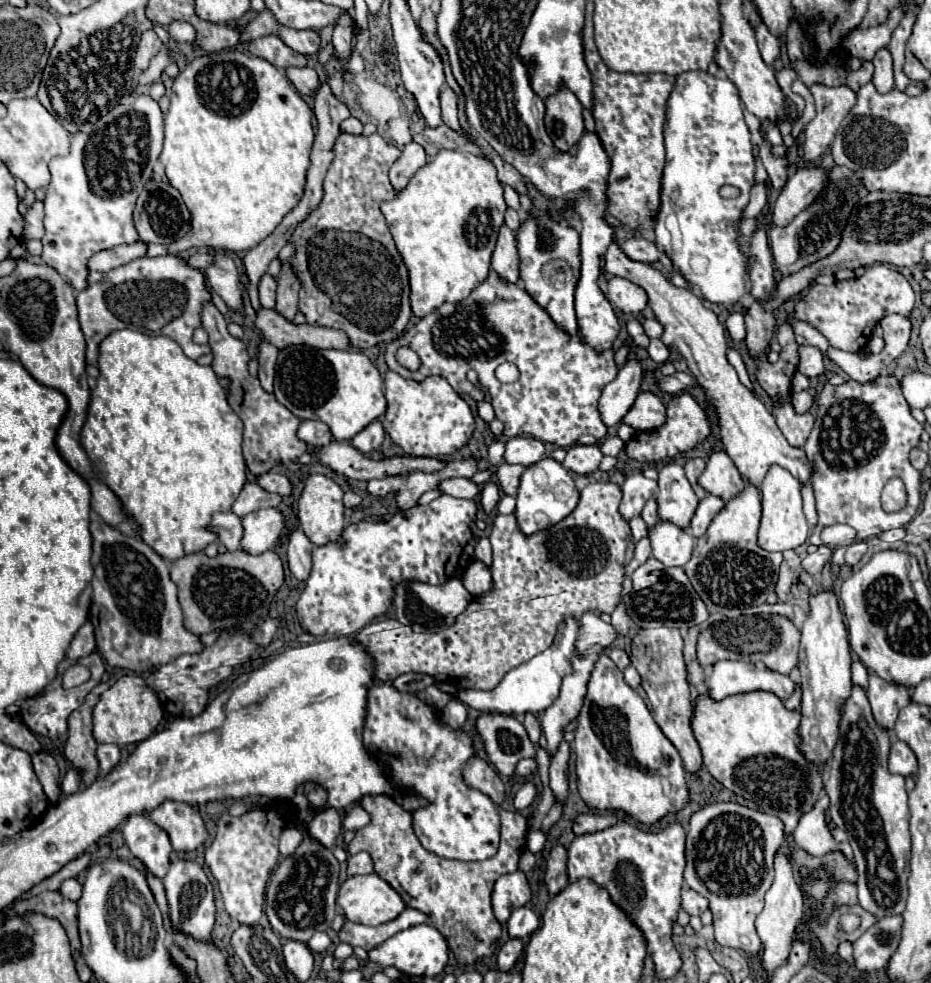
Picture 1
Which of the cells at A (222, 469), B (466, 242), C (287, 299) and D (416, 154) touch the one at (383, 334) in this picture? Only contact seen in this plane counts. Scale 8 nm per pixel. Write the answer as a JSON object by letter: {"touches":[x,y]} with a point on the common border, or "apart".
{"A":"apart","B":{"touches":[398,250]},"C":{"touches":[300,285]},"D":{"touches":[388,173]}}

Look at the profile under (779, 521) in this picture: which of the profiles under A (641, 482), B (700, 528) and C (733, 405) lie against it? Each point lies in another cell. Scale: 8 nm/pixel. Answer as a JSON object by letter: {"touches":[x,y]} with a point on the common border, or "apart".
{"A":"apart","B":"apart","C":{"touches":[782,468]}}

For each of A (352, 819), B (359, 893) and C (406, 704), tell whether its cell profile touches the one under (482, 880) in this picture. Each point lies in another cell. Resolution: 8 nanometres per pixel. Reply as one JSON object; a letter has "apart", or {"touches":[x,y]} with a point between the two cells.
{"A":{"touches":[368,814]},"B":{"touches":[391,887]},"C":{"touches":[455,858]}}

